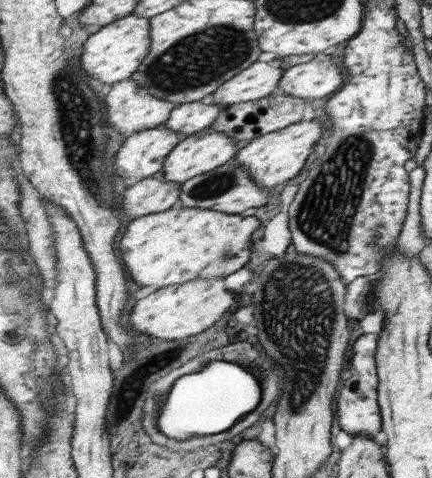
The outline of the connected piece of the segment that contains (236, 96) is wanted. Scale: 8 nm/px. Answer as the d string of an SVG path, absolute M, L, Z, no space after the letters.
M281 57L267 62L255 62L233 79L223 83L208 100L227 108L266 98L278 90L285 69L288 68Z

